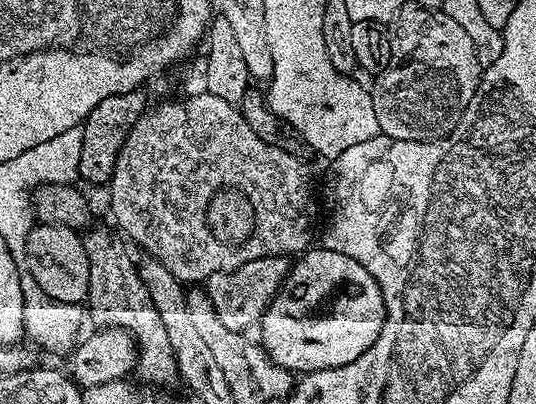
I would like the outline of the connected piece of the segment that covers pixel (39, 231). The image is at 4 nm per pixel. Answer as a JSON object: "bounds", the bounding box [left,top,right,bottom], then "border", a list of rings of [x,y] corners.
{"bounds":[23,222,90,304],"border":[[[40,222],[27,231],[23,253],[28,254],[27,273],[48,298],[56,302],[77,304],[87,299],[90,264],[86,260],[84,239],[77,231],[65,226],[56,226],[52,222]]]}

